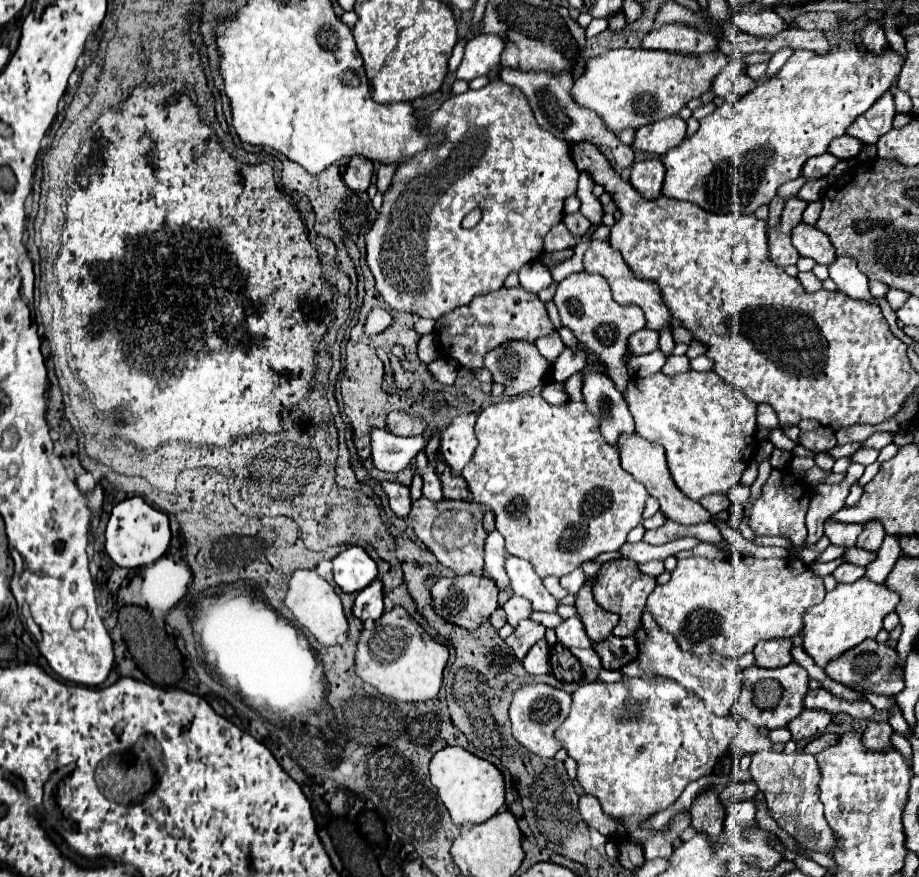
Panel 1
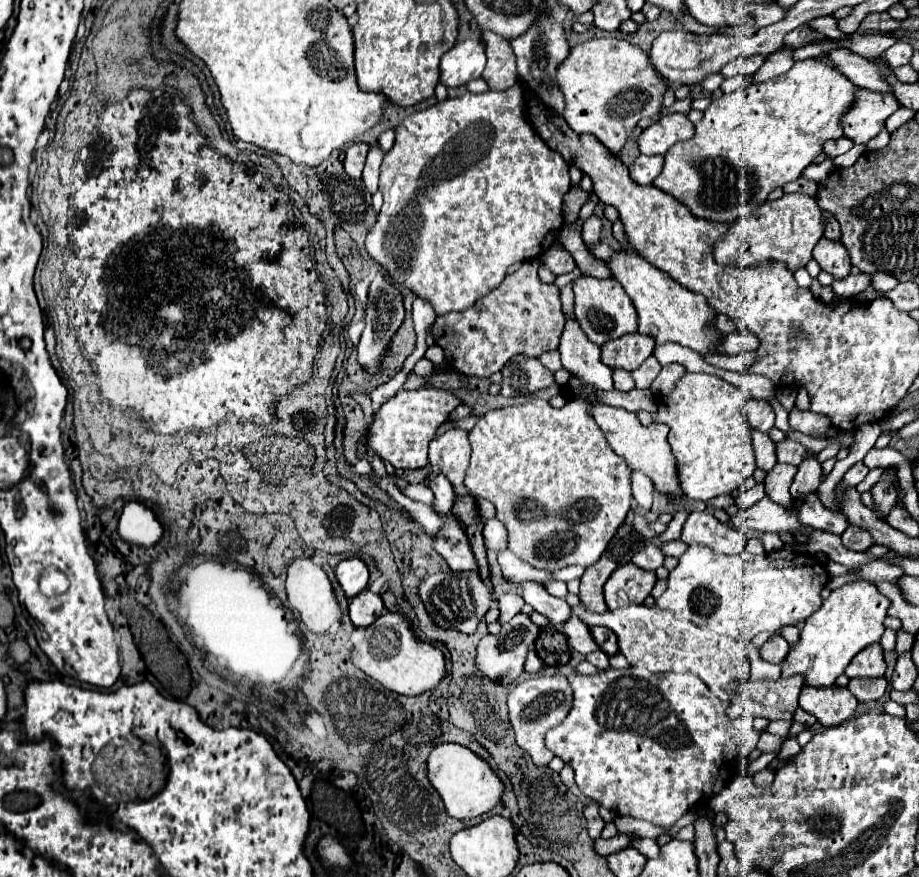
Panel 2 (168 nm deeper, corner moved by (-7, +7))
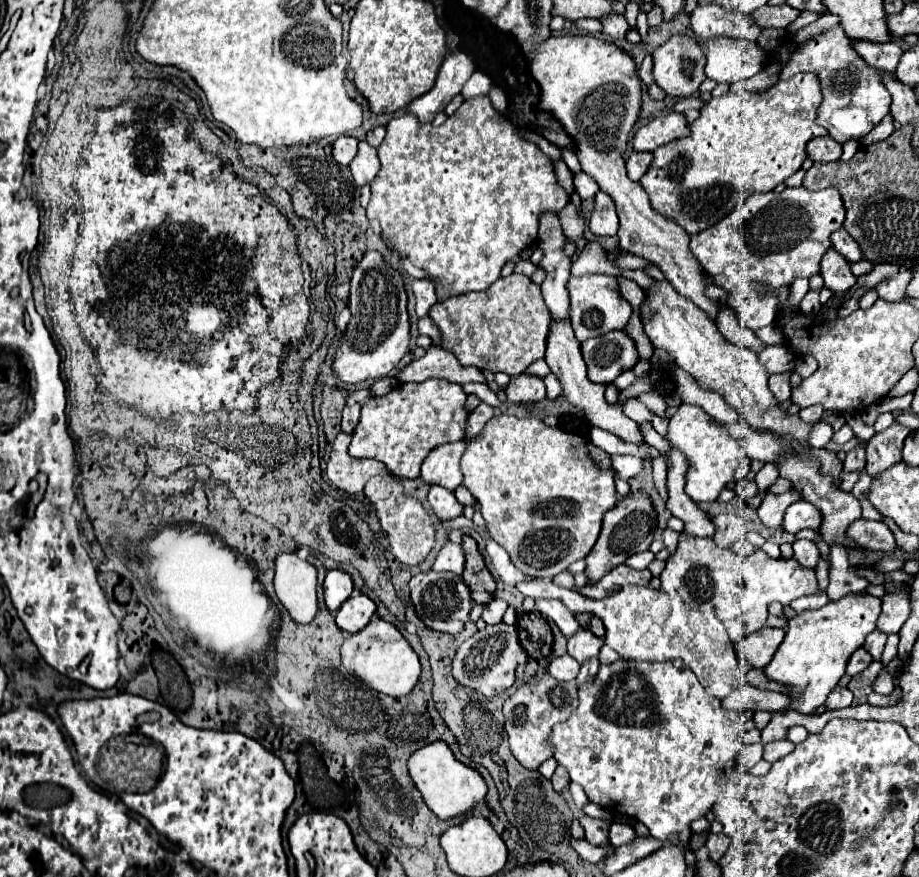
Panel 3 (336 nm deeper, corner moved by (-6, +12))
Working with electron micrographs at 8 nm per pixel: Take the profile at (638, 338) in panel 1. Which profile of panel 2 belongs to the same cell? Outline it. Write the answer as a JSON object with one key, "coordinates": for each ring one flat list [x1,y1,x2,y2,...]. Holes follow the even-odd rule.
{"coordinates":[[632,333,632,335,612,339,612,341,604,343,600,349,602,349,600,359,604,361,604,365,608,365,610,369,632,371,648,355,652,355,654,343,652,343,652,337,648,337,648,335]]}

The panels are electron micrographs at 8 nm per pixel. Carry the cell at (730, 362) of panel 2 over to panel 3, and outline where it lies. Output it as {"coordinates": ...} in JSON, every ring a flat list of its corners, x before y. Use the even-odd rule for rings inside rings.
{"coordinates":[[773,344,773,346,765,346,759,352,759,362,763,364,763,368,769,374,781,374,781,372,789,372,795,366,795,356,789,352,789,348,781,346,781,344]]}

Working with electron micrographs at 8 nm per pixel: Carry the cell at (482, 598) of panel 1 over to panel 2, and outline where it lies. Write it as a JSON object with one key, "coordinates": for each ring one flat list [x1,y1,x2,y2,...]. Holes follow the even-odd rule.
{"coordinates":[[446,571,446,573,434,573,420,581,418,595,424,601,424,607,428,609,428,615,436,625,442,629,456,629,460,633,474,633,476,625,484,619,486,611,490,609,490,587,480,579,478,571]]}

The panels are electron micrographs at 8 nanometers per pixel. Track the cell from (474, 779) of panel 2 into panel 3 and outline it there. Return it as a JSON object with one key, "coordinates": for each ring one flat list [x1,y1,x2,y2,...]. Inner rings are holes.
{"coordinates":[[443,740,431,742,429,746,417,750,409,758,409,774,415,782,415,786,419,788,419,792,423,794,427,806,441,820,447,820,447,818,473,810,481,800,485,800,485,794,487,794,487,784,485,784,483,776,475,768,469,768,463,762,459,762]]}

